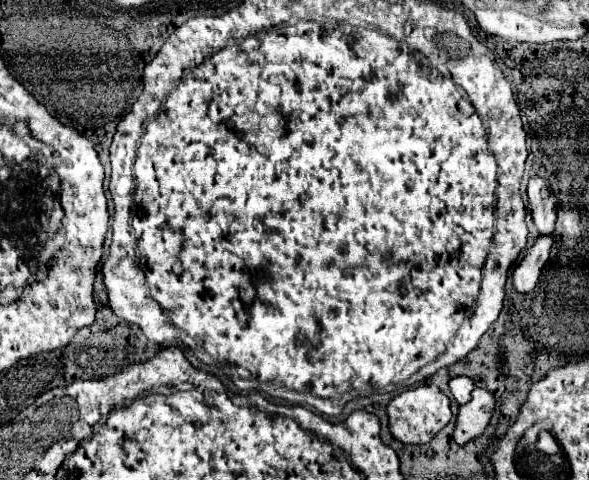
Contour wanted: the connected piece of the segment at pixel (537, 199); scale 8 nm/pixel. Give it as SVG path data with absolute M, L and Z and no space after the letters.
M538 176L528 180L528 204L532 212L532 220L536 230L544 234L552 234L556 222L556 196L546 188L546 182Z

